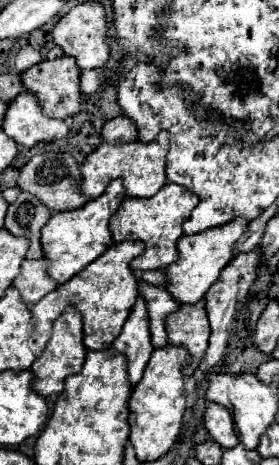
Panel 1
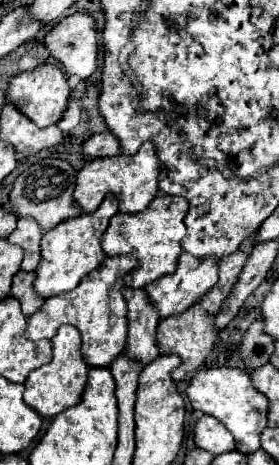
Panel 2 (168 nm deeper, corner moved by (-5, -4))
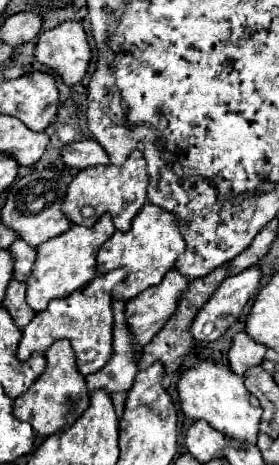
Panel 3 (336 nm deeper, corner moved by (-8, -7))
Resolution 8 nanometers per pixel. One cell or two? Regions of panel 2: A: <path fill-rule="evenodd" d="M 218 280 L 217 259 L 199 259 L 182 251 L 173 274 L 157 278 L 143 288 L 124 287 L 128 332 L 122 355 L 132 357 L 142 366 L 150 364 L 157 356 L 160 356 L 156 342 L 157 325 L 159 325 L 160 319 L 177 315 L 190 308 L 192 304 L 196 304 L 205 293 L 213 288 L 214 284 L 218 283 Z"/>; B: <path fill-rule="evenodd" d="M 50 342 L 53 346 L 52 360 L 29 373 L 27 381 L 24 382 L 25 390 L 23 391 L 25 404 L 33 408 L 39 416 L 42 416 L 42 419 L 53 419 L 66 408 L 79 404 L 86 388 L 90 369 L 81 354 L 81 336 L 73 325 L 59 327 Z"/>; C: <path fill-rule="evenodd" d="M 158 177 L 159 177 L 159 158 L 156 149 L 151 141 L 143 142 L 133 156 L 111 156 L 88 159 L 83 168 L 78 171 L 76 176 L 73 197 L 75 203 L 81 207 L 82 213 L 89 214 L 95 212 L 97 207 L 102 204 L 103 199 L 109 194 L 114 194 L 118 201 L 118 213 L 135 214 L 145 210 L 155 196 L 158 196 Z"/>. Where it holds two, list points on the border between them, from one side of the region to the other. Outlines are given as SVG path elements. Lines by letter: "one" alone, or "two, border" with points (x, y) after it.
A: two, border (143, 288), (148, 301), (160, 318)
B: one
C: one

